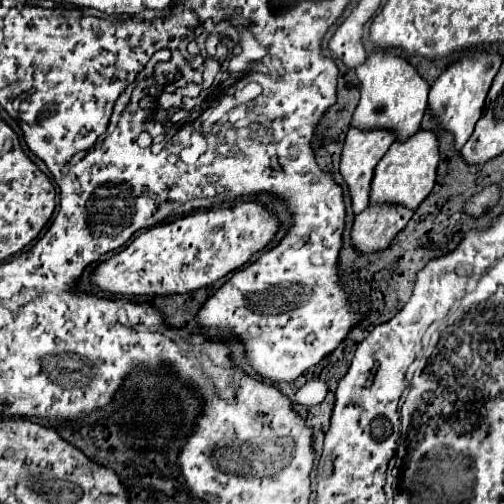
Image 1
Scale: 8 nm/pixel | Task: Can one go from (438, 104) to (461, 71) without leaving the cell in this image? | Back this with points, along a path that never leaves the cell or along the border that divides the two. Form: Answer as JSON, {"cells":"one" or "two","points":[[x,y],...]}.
{"cells":"one","points":[[437,100],[456,91]]}

